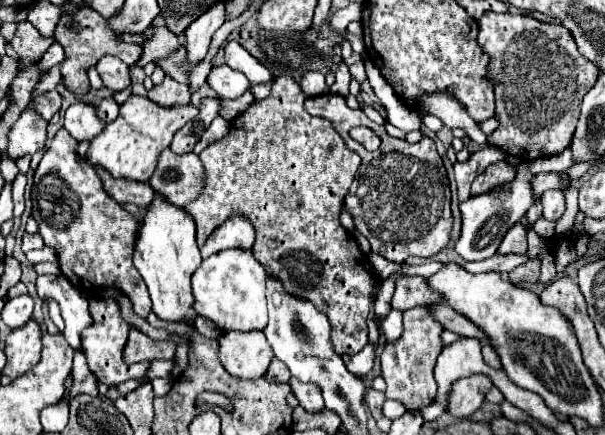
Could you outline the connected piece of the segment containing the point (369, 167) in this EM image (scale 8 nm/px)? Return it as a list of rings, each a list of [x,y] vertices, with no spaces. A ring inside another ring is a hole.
[[[331,92],[307,98],[305,108],[313,116],[327,118],[347,146],[361,156],[361,166],[345,196],[345,208],[351,214],[357,232],[369,240],[371,252],[381,254],[391,262],[405,262],[409,256],[435,256],[451,242],[453,214],[447,170],[429,136],[423,136],[417,144],[393,138],[381,124],[371,122],[361,108],[349,108],[345,98]],[[353,126],[371,128],[381,138],[381,146],[375,152],[367,152],[351,138],[349,130]]]

